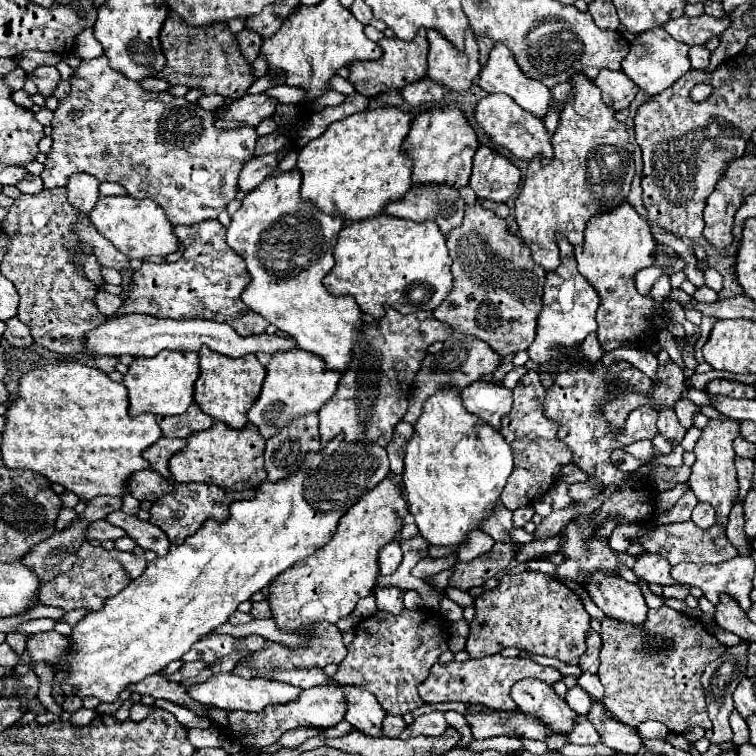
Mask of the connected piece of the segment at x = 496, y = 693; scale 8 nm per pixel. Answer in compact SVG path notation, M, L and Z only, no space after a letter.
M496 654L496 656L486 656L480 660L434 664L430 676L420 684L418 692L424 702L480 702L496 710L516 710L516 704L510 696L510 688L514 682L528 676L536 676L548 686L554 686L556 682L562 680L562 674L554 668L540 666L524 658L504 658Z

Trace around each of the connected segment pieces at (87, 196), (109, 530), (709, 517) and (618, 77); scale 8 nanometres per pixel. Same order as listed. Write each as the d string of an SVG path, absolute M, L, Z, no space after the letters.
M78 172L78 174L70 176L70 180L66 184L70 204L74 208L78 208L80 212L88 214L98 200L98 186L100 186L100 182L90 174Z
M96 520L96 524L90 524L90 528L86 528L86 538L88 540L116 540L126 536L126 532L122 528L112 526L106 520Z
M698 502L696 508L694 508L694 512L692 512L692 522L694 522L698 528L702 528L702 530L714 526L714 508L712 508L710 504Z
M602 70L594 84L602 90L602 102L614 112L628 108L638 92L638 86L620 70Z

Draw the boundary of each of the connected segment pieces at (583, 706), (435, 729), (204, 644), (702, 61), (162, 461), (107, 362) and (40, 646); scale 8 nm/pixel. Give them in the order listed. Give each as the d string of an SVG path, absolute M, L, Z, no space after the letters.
M574 686L574 688L568 690L568 694L566 694L566 704L568 704L574 712L584 714L584 716L586 716L586 714L590 712L590 708L592 708L592 702L590 702L588 694L586 694L580 686Z
M444 712L422 714L410 726L404 728L404 732L400 734L400 740L408 740L414 736L442 736L448 728L450 728L450 724L446 722Z
M210 632L210 636L204 636L198 644L194 644L194 648L182 660L184 662L202 660L212 666L212 664L218 664L224 656L232 654L236 644L238 644L238 638L234 638L234 636Z
M692 46L690 52L690 62L692 62L692 68L694 70L700 70L704 66L708 66L708 60L710 60L710 50L706 46Z
M160 438L156 444L152 444L150 448L146 448L146 452L142 454L148 462L150 462L150 468L154 472L158 472L160 476L164 478L170 478L170 470L168 470L168 460L178 452L182 450L186 444L186 440L182 438Z
M94 356L96 360L96 368L100 368L102 372L114 372L116 370L116 364L120 362L116 356Z
M54 630L50 632L38 632L30 634L26 640L26 652L30 654L30 660L44 660L44 662L58 662L58 658L66 652L70 646L70 640Z

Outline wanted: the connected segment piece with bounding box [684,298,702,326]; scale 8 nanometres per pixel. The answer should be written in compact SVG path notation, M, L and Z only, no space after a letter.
M692 298L692 300L685 304L684 310L686 318L693 324L699 326L702 321L702 314L697 309L695 309L694 307L695 304L696 300Z

